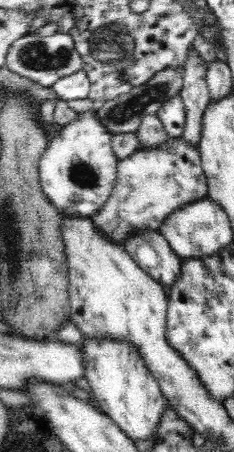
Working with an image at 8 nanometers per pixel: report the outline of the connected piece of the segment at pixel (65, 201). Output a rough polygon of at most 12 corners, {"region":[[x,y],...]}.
{"region":[[76,113],[39,159],[61,215],[90,216],[117,179],[113,134]]}

